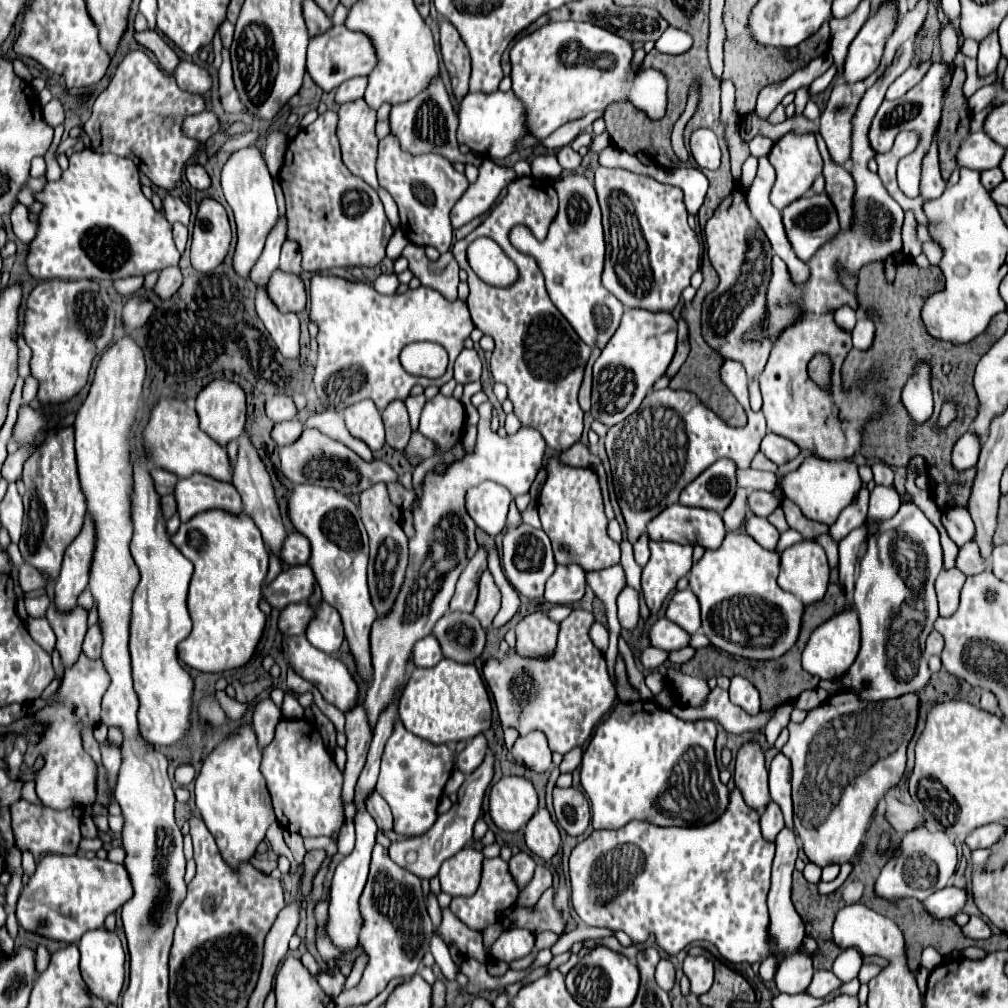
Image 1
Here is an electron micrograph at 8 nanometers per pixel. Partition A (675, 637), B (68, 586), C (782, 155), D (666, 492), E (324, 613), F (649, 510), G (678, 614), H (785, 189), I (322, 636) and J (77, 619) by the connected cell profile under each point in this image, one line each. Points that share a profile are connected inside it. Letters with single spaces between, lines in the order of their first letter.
A
B
C H
D F
E I
G
J

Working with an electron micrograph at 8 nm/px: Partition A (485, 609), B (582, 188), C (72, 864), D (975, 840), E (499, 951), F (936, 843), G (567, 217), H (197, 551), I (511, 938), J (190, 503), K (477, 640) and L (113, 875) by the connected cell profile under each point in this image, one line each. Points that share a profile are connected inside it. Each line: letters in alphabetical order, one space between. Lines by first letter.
A
B G
C L
D
E I
F
H
J
K

